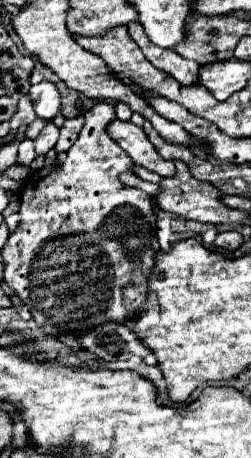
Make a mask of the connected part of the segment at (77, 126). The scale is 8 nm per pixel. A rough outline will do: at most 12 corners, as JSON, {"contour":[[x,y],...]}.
{"contour":[[83,116],[65,118],[61,136],[55,144],[57,152],[69,150],[85,124]]}

